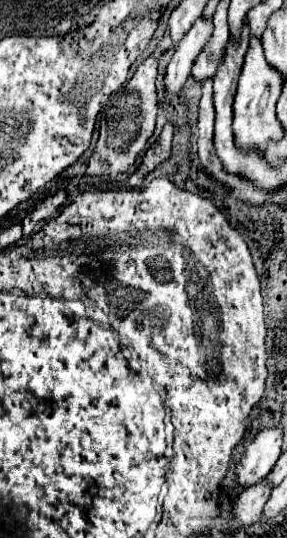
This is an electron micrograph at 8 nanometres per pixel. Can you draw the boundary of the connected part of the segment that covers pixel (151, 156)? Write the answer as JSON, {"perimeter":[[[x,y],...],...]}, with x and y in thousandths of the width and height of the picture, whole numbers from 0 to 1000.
{"perimeter":[[[578,229],[571,240],[564,240],[564,247],[557,247],[557,255],[551,255],[551,262],[509,281],[495,307],[488,307],[481,318],[453,329],[446,344],[453,344],[460,351],[481,351],[481,348],[495,344],[502,329],[509,329],[523,318],[537,318],[537,314],[544,314],[551,307],[564,307],[578,296],[592,296],[592,284],[599,284],[599,251],[606,251],[606,236],[599,236],[592,229]]]}

